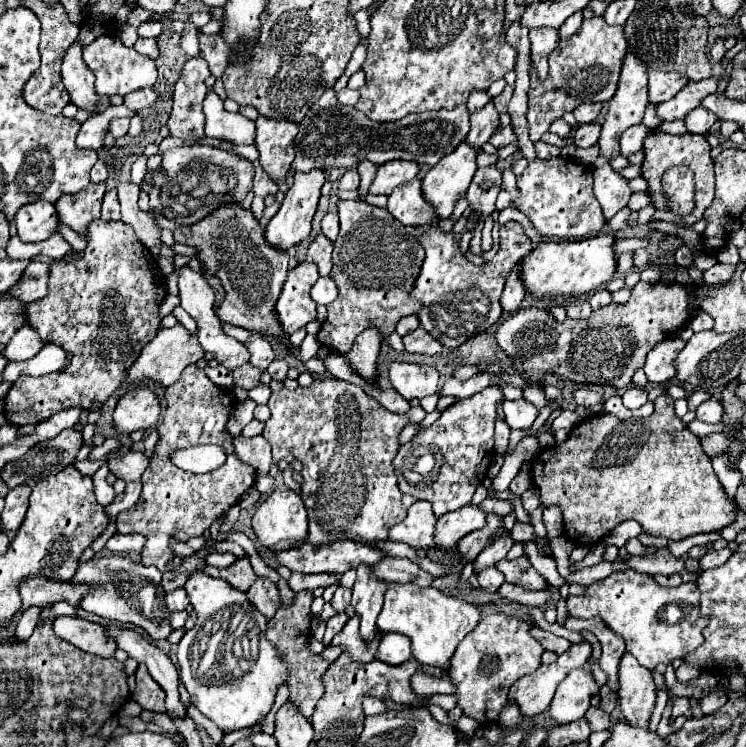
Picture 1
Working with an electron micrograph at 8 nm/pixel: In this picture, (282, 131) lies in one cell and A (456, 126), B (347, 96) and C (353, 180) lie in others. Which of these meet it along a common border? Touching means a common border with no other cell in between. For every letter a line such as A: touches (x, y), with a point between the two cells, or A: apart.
A: touches (294, 142)
B: apart
C: apart

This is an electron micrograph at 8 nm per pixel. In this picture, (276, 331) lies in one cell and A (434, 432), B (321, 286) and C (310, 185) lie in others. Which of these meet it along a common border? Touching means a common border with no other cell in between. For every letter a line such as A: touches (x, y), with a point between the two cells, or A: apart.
A: apart
B: apart
C: touches (269, 243)

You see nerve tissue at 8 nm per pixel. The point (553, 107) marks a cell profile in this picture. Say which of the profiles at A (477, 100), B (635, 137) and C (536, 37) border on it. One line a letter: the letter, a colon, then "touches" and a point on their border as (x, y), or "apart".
A: apart
B: apart
C: touches (548, 60)

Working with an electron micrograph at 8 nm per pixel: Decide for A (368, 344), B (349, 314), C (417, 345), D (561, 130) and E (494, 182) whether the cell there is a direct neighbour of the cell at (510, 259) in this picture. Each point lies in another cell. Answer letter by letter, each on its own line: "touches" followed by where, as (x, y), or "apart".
A: apart
B: touches (419, 273)
C: touches (431, 335)
D: apart
E: apart

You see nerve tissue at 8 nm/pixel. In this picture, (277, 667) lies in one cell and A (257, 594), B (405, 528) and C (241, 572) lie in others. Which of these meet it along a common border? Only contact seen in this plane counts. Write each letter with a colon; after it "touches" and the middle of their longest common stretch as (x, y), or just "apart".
A: touches (254, 606)
B: apart
C: touches (225, 578)

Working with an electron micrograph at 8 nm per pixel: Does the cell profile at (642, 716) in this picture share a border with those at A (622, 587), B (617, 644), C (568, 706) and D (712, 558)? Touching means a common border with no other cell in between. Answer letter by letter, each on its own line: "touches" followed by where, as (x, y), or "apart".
A: touches (638, 661)
B: touches (618, 672)
C: apart
D: apart

